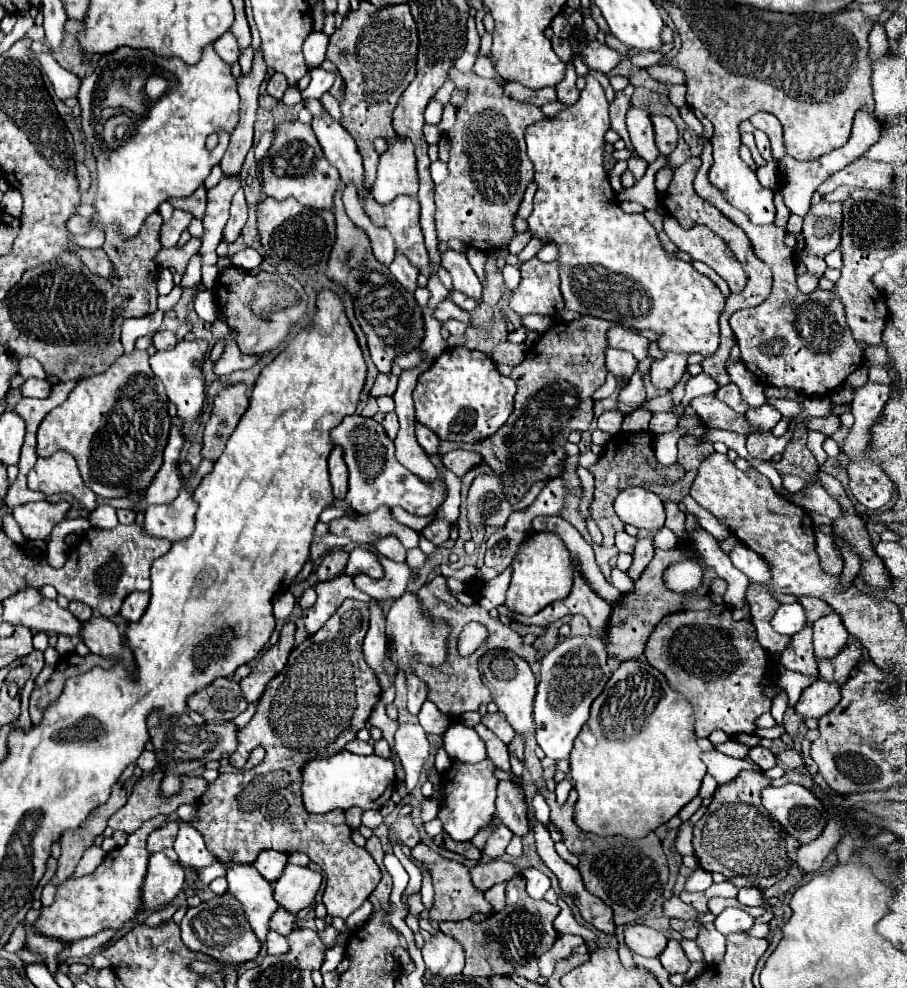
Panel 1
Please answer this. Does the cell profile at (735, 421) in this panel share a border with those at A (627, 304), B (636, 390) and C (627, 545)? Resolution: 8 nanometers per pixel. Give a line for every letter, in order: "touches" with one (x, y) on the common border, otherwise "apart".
A: apart
B: apart
C: apart

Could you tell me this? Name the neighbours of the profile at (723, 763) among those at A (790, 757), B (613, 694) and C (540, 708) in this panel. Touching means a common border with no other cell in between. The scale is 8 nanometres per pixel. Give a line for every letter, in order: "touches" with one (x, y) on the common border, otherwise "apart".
A: apart
B: touches (703, 762)
C: apart

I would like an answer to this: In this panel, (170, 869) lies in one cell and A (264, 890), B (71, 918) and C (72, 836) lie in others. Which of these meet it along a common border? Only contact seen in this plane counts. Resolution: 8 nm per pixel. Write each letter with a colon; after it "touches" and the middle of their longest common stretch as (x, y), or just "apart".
A: apart
B: touches (144, 881)
C: apart

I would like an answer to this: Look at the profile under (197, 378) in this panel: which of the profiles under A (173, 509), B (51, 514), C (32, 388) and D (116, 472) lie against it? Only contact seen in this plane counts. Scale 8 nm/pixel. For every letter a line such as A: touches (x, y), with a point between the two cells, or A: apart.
A: apart
B: apart
C: apart
D: touches (158, 378)

